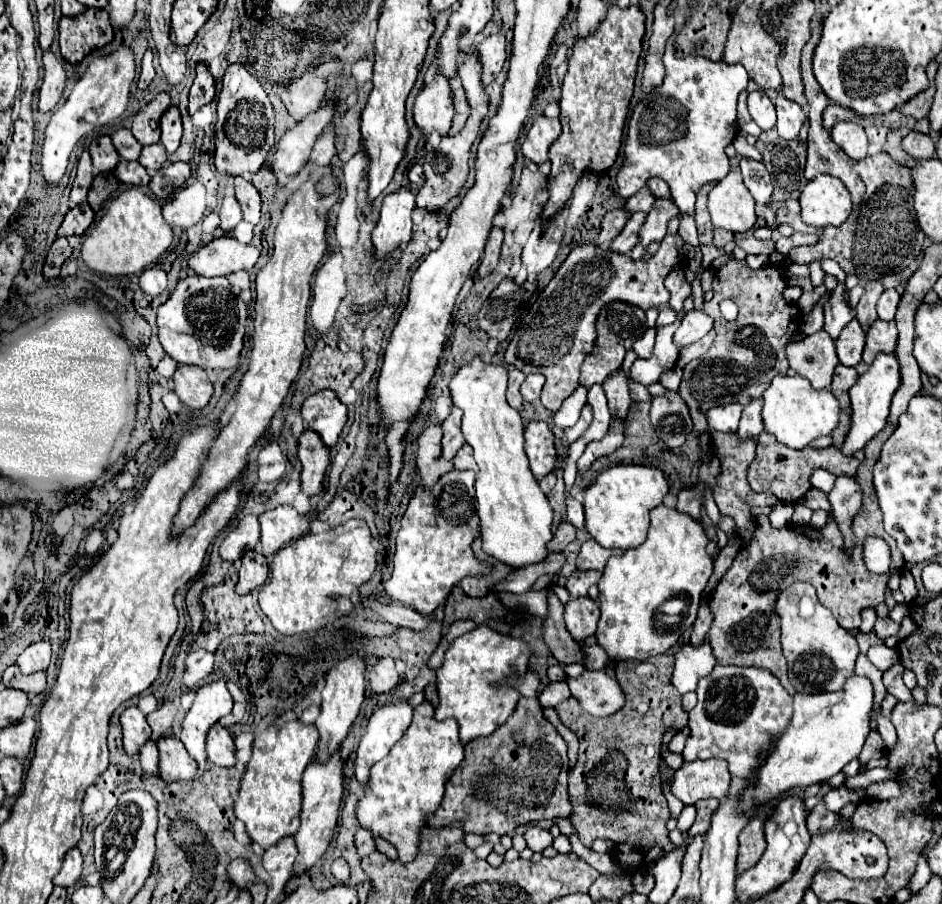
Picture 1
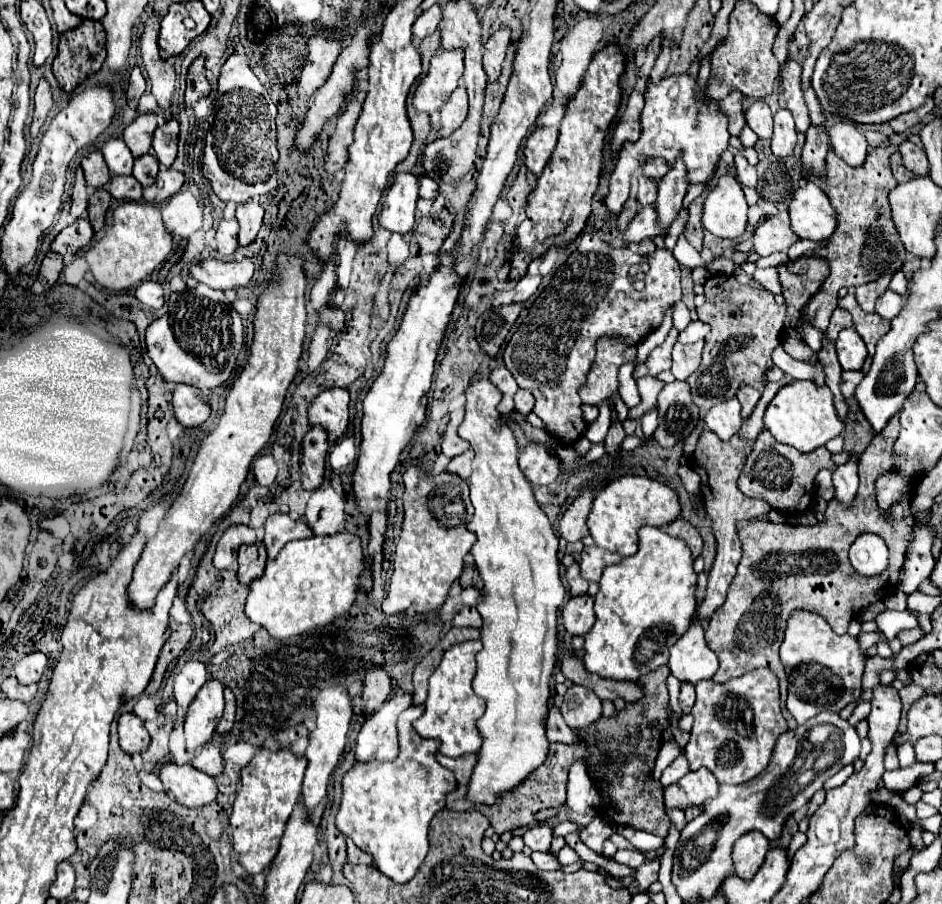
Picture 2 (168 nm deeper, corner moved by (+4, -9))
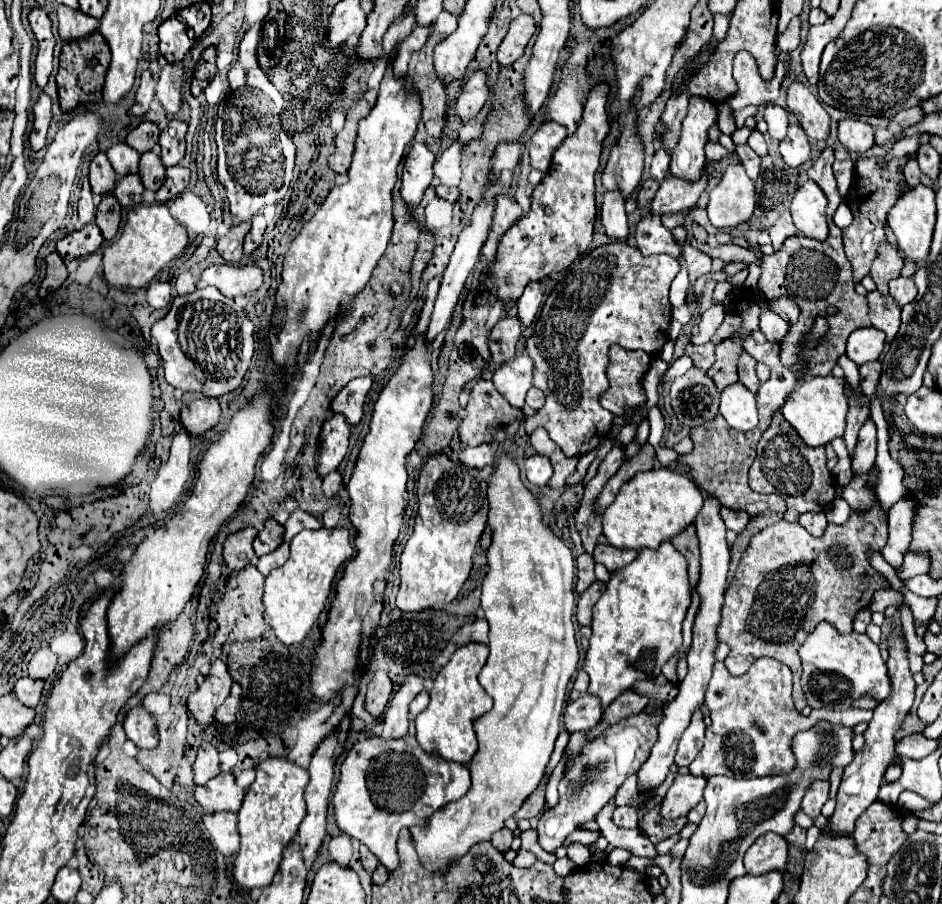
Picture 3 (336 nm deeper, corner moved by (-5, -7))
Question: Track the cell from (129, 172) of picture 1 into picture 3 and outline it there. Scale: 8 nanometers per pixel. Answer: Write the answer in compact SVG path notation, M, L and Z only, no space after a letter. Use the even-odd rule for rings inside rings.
M131 174L131 176L123 176L117 182L113 194L121 202L121 206L135 206L135 204L141 204L143 190L145 188L143 188L143 182L139 180L139 176Z

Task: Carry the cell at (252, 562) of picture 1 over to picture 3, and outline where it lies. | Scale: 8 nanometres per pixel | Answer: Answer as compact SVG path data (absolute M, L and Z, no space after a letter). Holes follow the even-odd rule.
M267 520L265 522L265 530L259 532L259 536L253 542L253 550L257 556L265 556L273 550L279 548L279 544L283 542L283 532L285 528L281 524L277 524L275 520Z

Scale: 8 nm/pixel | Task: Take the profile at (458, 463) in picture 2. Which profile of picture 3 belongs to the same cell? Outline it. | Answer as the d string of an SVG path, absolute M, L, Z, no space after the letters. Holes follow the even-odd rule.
M481 444L477 448L463 448L459 452L459 462L465 464L467 468L477 468L483 470L485 466L491 466L495 460L495 454L491 450L491 444Z

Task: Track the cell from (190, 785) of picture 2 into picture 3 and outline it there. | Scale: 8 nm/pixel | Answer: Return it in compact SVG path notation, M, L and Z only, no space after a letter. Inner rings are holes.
M219 774L211 778L203 786L193 788L195 800L211 812L237 812L241 806L241 800L245 796L245 790L235 784L235 778L231 774Z

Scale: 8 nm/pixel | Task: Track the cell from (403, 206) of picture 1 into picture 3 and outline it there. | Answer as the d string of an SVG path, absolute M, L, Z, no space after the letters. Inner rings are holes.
M413 144L405 158L401 182L401 196L407 208L413 210L415 206L419 206L425 190L433 180L433 162L435 154L429 148L425 148L423 144Z

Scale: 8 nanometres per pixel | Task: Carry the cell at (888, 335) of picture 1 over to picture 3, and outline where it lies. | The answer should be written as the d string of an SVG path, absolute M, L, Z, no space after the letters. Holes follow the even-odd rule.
M867 292L869 300L869 320L871 326L885 332L887 342L891 342L901 324L901 308L891 296L881 296L879 292Z

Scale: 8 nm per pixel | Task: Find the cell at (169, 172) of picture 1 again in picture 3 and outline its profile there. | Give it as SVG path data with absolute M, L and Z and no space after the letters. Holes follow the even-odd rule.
M173 166L173 168L167 168L167 174L165 174L165 182L163 186L155 192L157 200L159 202L169 202L171 198L175 198L179 192L183 192L187 186L189 186L189 170L183 168L183 166Z

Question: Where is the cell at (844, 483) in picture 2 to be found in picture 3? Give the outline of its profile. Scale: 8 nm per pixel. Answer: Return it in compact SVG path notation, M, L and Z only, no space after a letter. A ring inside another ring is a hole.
M867 420L859 430L859 440L855 452L851 454L851 470L853 476L867 474L875 464L875 450L877 450L877 434L873 420Z

